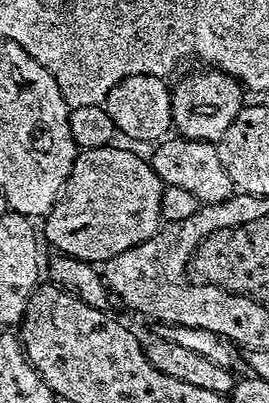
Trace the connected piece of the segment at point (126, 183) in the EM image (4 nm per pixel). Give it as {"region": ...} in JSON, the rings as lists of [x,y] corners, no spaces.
{"region":[[[116,144],[80,150],[60,199],[43,219],[43,241],[48,241],[53,251],[71,258],[106,264],[114,256],[141,246],[161,229],[160,205],[164,187],[151,161],[134,156],[132,151],[123,150]]]}

